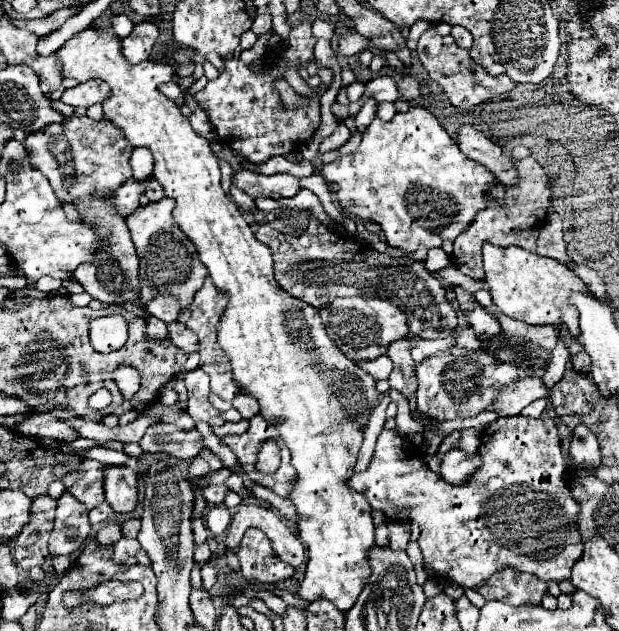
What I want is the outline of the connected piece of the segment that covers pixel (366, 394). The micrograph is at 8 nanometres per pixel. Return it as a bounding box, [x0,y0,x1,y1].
[55,25,383,611]

